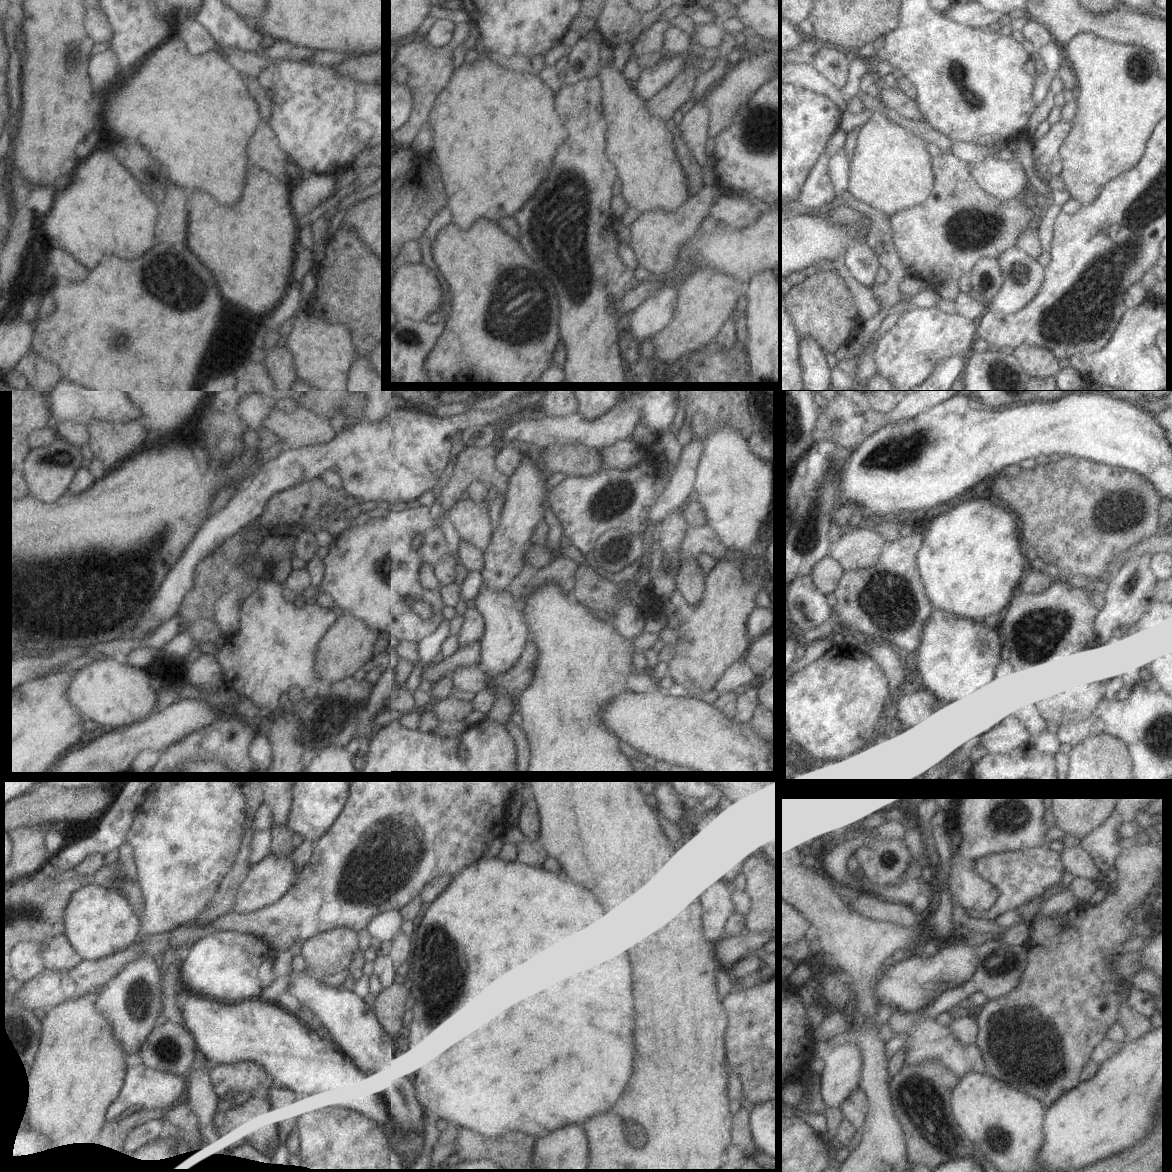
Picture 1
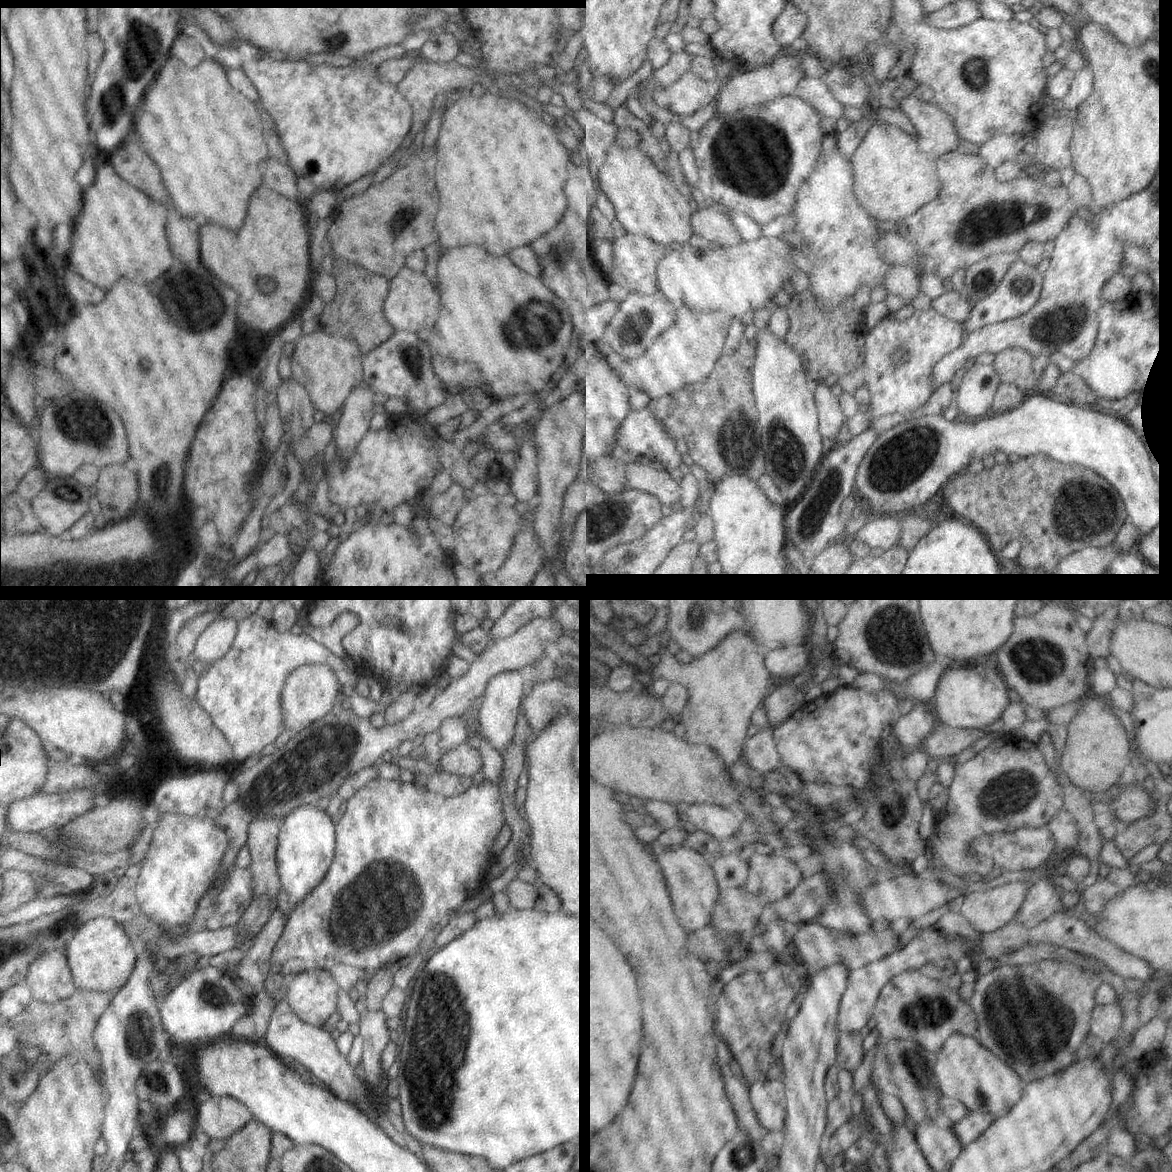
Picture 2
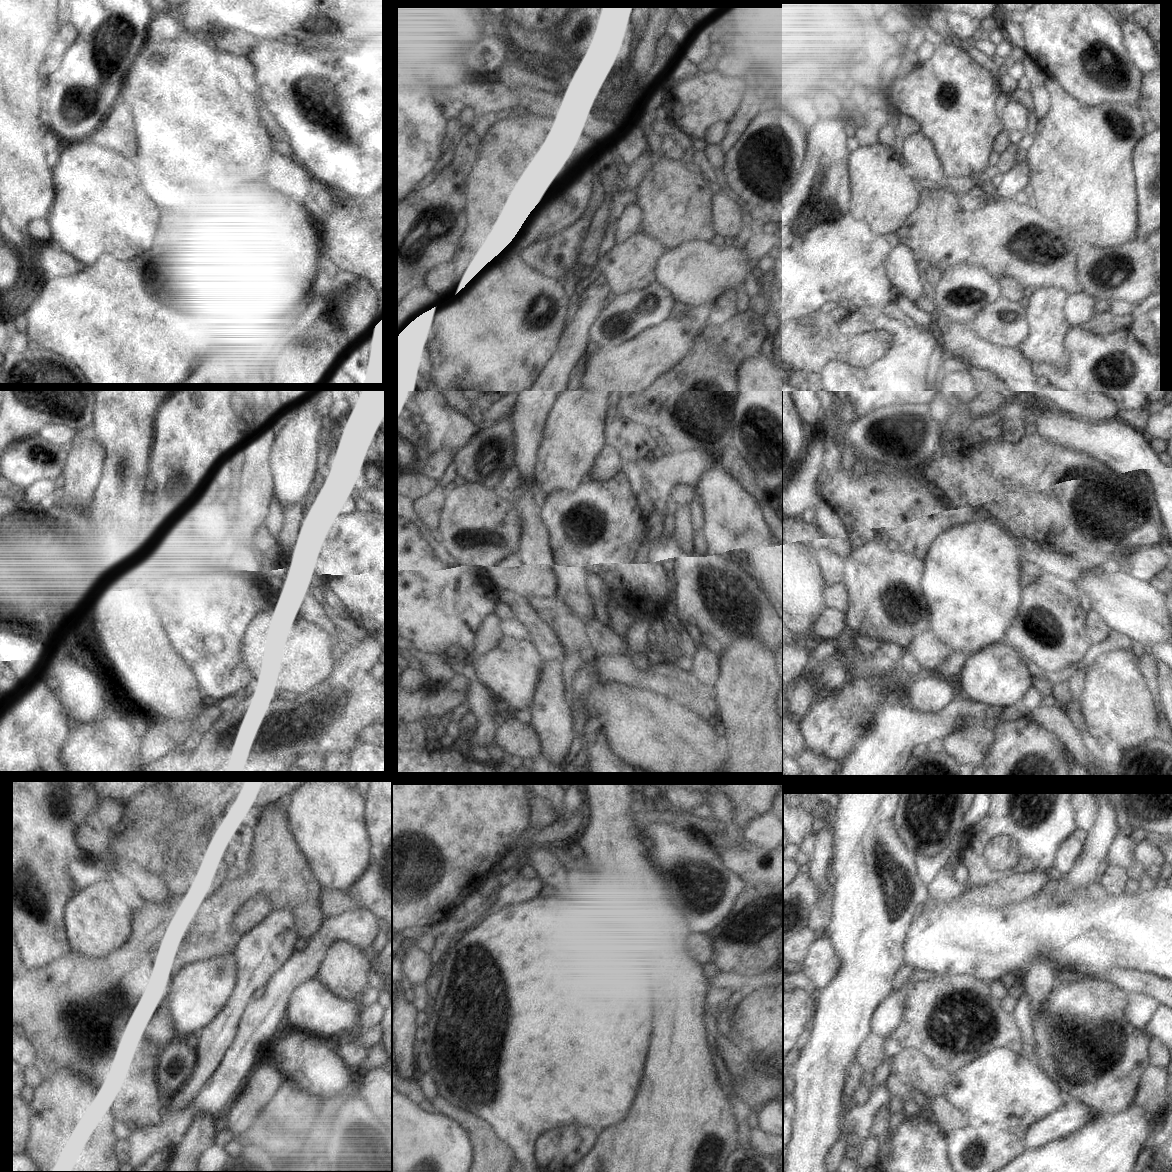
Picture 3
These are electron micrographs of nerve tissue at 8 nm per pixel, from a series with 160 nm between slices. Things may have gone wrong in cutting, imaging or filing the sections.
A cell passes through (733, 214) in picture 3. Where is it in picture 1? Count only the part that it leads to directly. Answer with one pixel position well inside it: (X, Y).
(737, 214)

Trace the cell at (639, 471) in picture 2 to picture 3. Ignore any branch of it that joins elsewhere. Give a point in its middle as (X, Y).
(663, 471)

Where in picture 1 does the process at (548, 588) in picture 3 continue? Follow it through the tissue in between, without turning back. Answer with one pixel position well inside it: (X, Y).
(503, 560)

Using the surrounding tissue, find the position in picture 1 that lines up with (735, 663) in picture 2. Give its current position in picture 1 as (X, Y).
(712, 616)

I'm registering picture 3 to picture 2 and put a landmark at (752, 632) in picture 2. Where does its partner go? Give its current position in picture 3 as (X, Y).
(765, 594)

